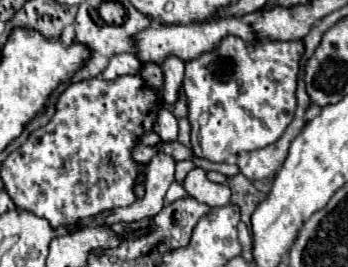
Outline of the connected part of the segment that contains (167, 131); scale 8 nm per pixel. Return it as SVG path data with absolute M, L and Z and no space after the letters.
M160 109L154 131L160 135L162 141L174 141L178 135L178 119L172 115L170 109Z

